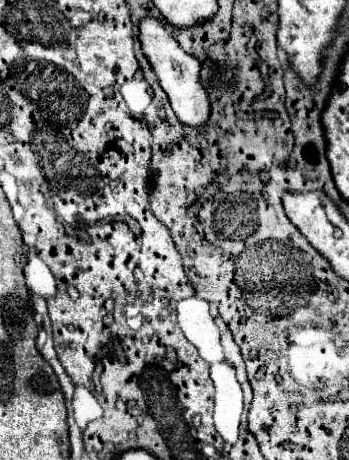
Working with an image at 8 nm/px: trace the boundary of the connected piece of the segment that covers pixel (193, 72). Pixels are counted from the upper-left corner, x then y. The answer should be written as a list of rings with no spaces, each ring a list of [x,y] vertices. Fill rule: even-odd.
[[[144,16],[138,24],[138,30],[140,30],[138,40],[142,44],[142,52],[148,58],[154,74],[158,76],[158,84],[168,94],[172,110],[176,112],[178,120],[188,126],[202,126],[210,116],[210,102],[208,102],[206,90],[198,84],[200,62],[194,56],[182,52],[182,48],[178,46],[178,40],[170,32],[170,28],[166,24],[162,24],[158,18]]]

